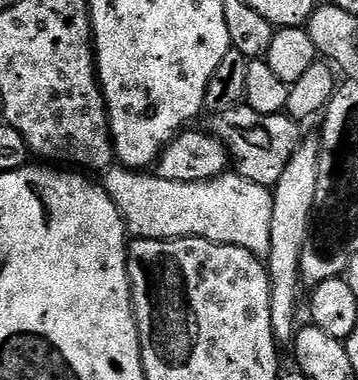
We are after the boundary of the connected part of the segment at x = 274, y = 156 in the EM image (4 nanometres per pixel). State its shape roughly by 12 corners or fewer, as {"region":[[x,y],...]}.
{"region":[[239,106],[209,131],[233,171],[268,189],[304,139],[299,121]]}

